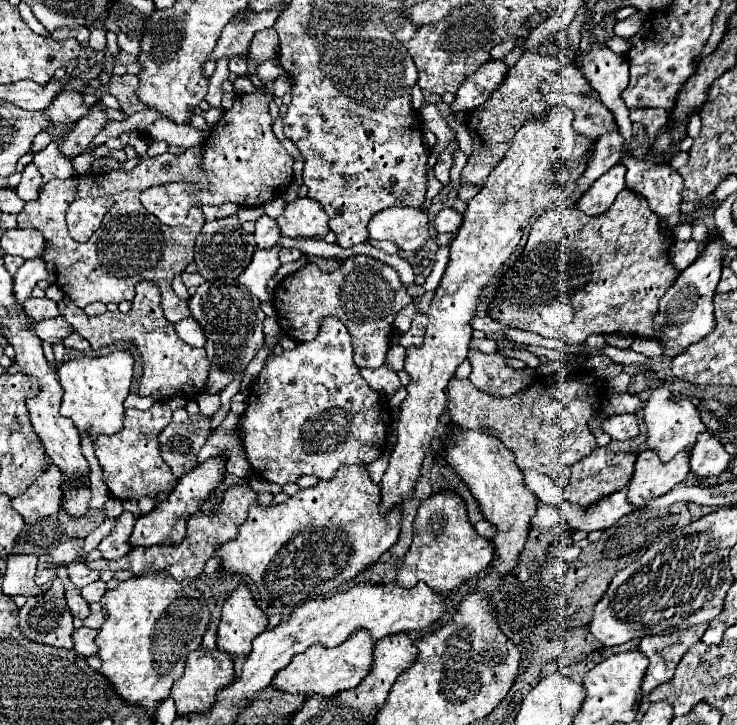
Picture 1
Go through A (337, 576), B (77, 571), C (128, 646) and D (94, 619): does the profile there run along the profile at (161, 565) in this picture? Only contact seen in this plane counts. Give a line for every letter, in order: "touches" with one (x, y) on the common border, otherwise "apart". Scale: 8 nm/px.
A: touches (238, 528)
B: touches (92, 568)
C: touches (163, 571)
D: apart

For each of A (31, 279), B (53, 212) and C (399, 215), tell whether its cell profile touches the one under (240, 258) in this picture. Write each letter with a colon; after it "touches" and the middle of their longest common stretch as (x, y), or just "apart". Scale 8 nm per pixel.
A: apart
B: touches (195, 239)
C: apart

